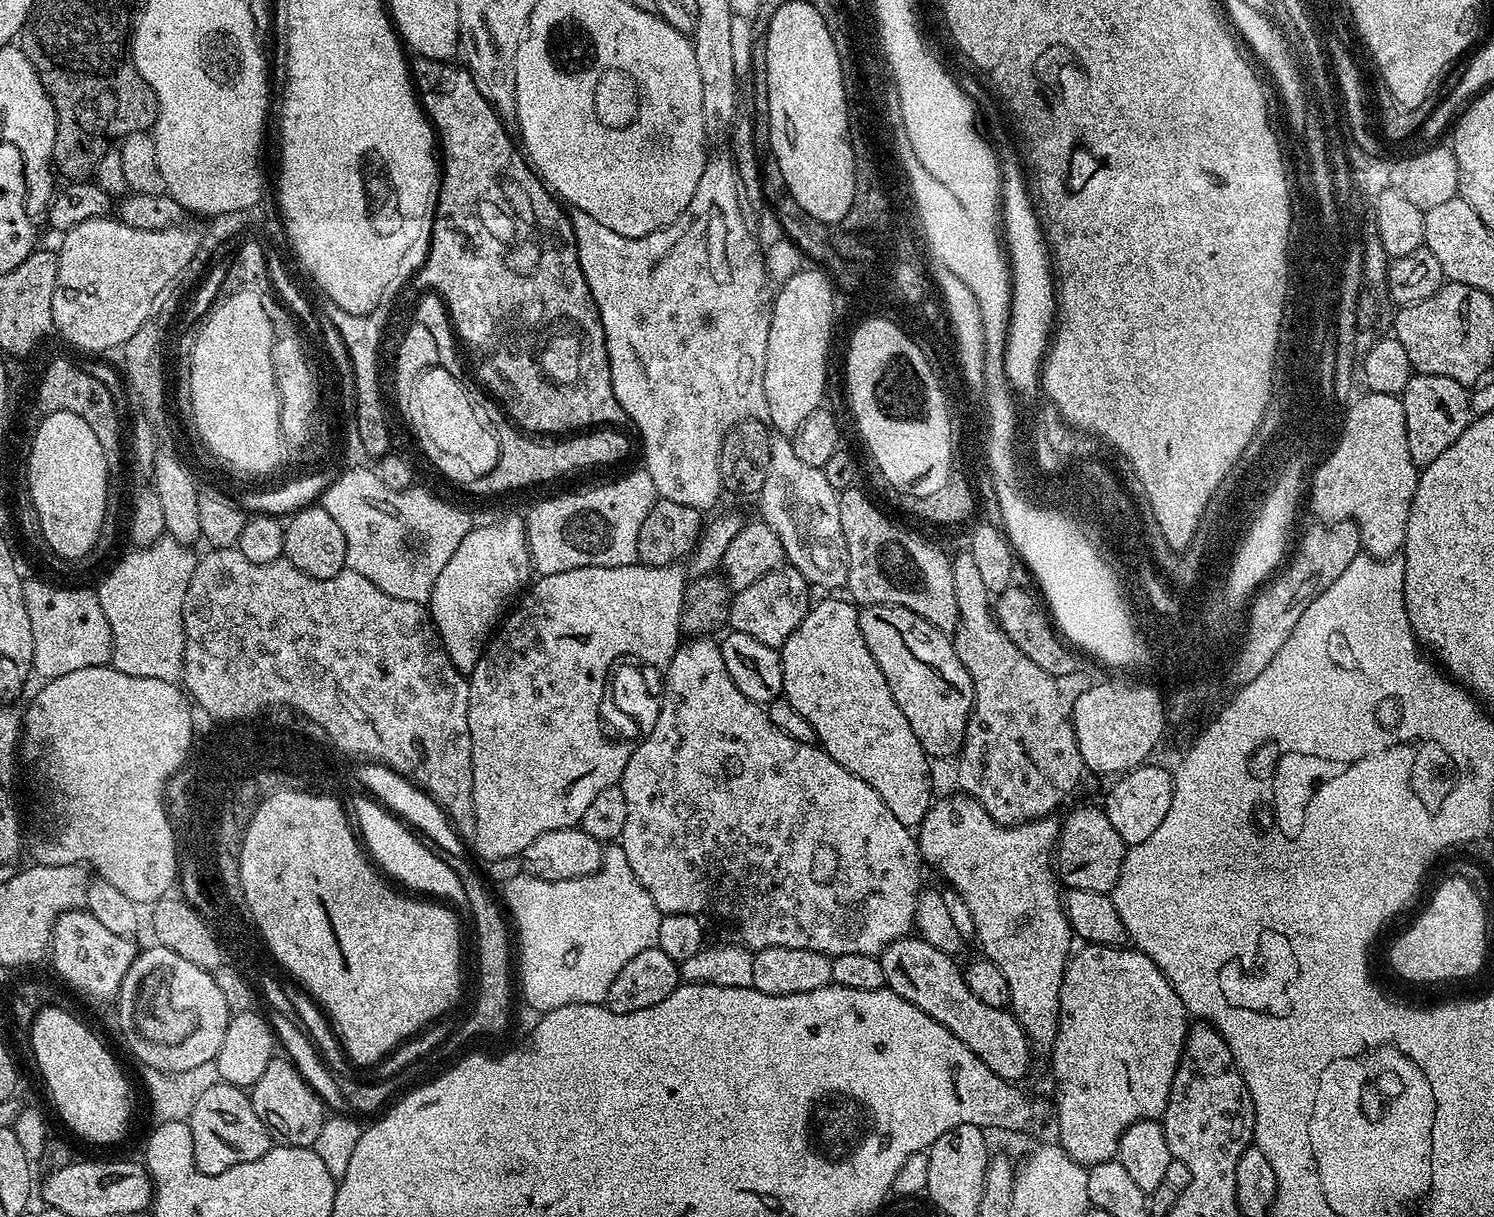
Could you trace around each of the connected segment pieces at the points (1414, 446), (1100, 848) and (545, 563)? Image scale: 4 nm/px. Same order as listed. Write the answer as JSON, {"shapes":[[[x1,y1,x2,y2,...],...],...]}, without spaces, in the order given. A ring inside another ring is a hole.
{"shapes":[[[1413,374,1410,382,1406,382,1402,399,1410,458,1420,470,1434,462,1434,458,1440,457,1449,446,1454,446,1462,430,1466,430,1474,419,1469,389,1454,382,1454,378,1442,378,1438,374]],[[1084,804,1068,817,1063,817,1060,836,1056,840,1054,867,1059,883,1065,889,1094,890,1111,893,1124,871,1126,845,1118,838,1118,830,1110,826,1110,818,1103,807]],[[639,470,640,472,632,472,629,476,624,476,621,480,616,480,613,484,600,484,597,488,588,488,585,492,568,492,565,496,552,496,549,500,540,500,532,509,526,513,527,538,529,546,529,554,531,556,531,567,535,569,540,576,549,576,550,574,562,574,562,570,578,570,579,568,588,568,590,566,606,566,613,568,614,566,626,566,627,564,637,563,636,555,638,554,638,530,642,526,642,522,646,519,646,514,650,514,650,510,655,506,658,499,658,493,654,482,650,478,647,470]]]}

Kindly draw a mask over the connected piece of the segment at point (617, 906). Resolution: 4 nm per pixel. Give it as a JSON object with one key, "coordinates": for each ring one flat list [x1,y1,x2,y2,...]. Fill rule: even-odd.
{"coordinates":[[612,842,604,848,604,858,594,874,577,880,539,880,537,876,525,874,510,878,502,892,502,904,510,917,515,943,520,943,518,992,524,995,525,1002,536,1014,571,1004,604,1004,622,966,626,966,630,958,642,954,642,950,656,947,662,914,658,906,654,906,654,898,646,894,642,882,634,878,634,870,630,870,630,862,626,862,626,854,619,843]]}

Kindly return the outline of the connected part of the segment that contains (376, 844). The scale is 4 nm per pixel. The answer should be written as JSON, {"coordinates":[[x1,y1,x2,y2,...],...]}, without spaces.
{"coordinates":[[361,795,353,798,350,810,361,843,374,861,375,867,385,877,393,876,398,883,413,888,416,891,413,893,427,894,432,898,440,898,436,896,459,897,461,894,460,879,454,874,454,870,450,870,450,866,446,866,444,856,422,841,400,818,392,814,380,802,369,795]]}

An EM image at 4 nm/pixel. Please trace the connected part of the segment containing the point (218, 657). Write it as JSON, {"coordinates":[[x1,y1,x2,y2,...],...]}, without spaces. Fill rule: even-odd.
{"coordinates":[[237,547,213,548,205,553,205,556,201,555,196,561,196,569,190,578,184,603,184,632,188,635,187,678,192,692,199,696,200,703,216,716,244,716,244,712,256,712,260,704,272,704,272,700,288,700,288,704,304,708,304,712,308,712,308,716,316,716,316,720,320,720,320,724,324,724,324,728,328,728,328,732,332,732,332,736,336,736,336,740,340,740,344,748,352,748,352,752,368,752,368,756,377,764,392,768,410,783,416,784,426,795,432,796,461,839,471,842,476,819,472,797,474,770,468,721,469,677,456,669,454,662,450,660,450,654,440,640,429,609,424,604,394,598,378,590,378,586,374,586,370,578,362,578,362,574,357,572,345,570,329,580,315,580,302,574,302,570,283,558,266,565,258,565,247,561]]}

